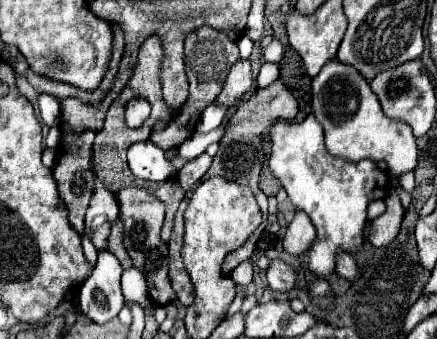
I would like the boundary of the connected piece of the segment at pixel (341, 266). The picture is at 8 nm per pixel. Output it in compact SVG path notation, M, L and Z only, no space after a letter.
M340 251L338 255L336 255L336 271L338 271L338 275L340 277L344 277L344 279L348 279L348 281L354 281L356 277L358 277L358 267L356 267L356 261L352 259L352 255L350 253L346 253L346 251Z

